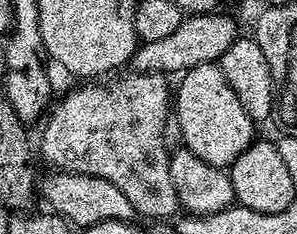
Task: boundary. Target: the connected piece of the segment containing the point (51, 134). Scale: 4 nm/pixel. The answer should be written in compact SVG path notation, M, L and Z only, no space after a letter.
M130 72L130 77L121 77L110 85L105 83L85 83L82 89L73 89L61 102L52 106L45 130L39 133L39 153L54 170L62 173L78 173L107 179L115 183L127 199L131 199L134 214L145 217L178 216L181 204L175 195L175 183L171 183L169 170L170 150L163 143L163 123L171 111L171 85L160 73Z

